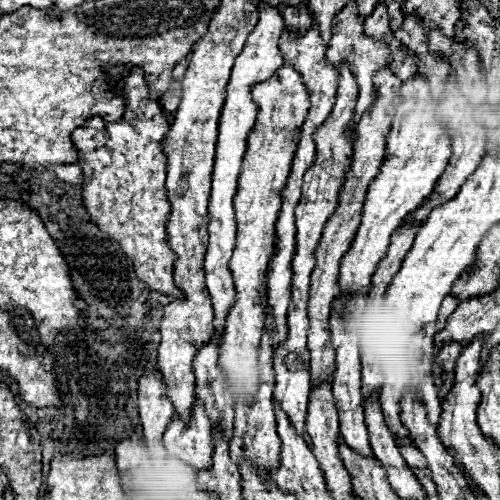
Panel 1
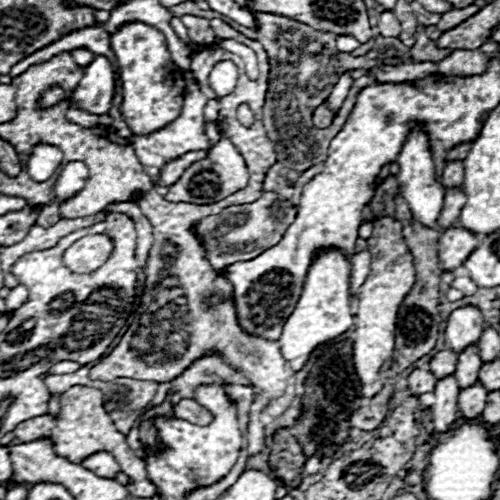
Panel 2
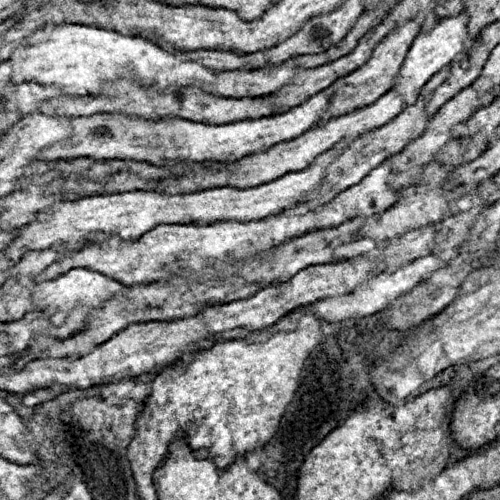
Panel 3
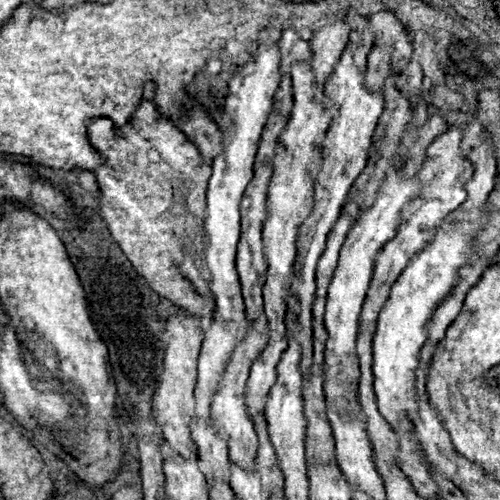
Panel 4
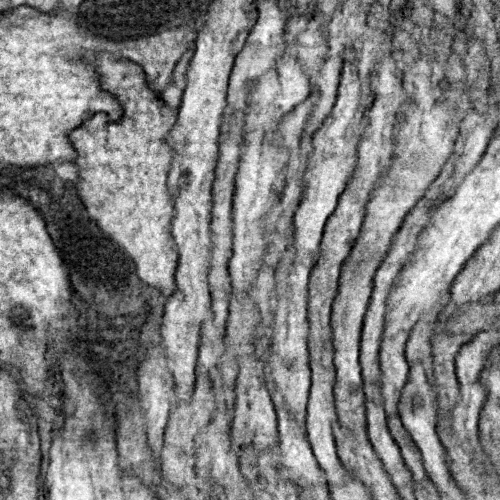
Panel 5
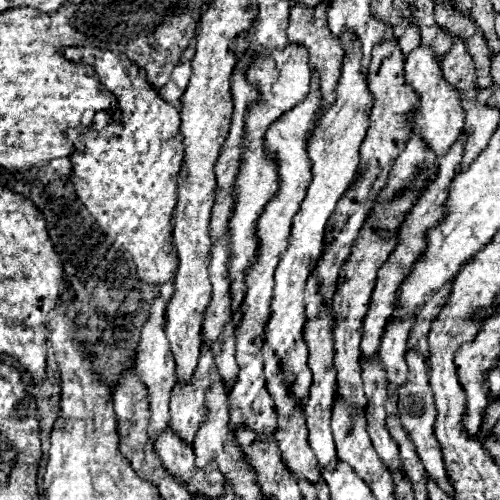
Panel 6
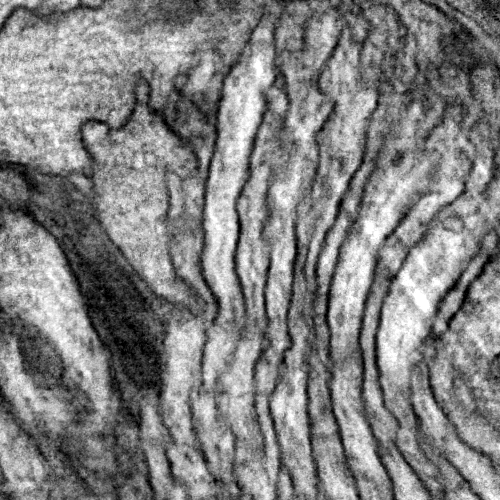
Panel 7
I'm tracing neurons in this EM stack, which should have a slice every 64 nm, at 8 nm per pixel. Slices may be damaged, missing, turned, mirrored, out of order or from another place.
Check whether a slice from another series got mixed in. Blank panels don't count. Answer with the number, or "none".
2

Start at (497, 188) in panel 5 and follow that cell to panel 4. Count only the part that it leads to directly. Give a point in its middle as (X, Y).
(400, 333)

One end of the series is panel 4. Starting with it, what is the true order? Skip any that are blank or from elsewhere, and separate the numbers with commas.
4, 7, 1, 5, 6, 3

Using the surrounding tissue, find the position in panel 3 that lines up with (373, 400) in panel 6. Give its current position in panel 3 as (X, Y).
(332, 74)

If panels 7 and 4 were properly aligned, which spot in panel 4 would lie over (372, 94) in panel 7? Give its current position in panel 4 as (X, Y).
(378, 98)

